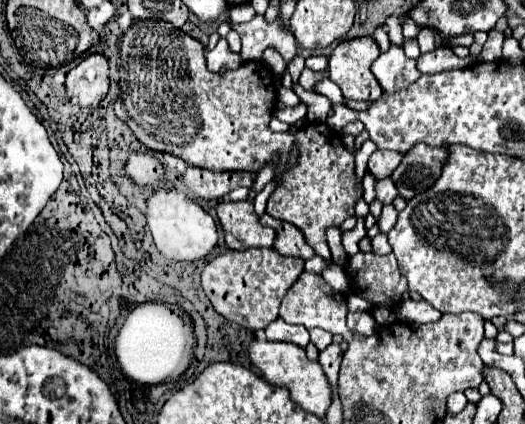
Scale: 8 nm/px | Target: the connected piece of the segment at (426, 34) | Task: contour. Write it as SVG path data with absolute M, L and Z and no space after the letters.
M420 29L418 31L418 43L420 43L420 51L434 51L436 49L436 37L432 29Z

